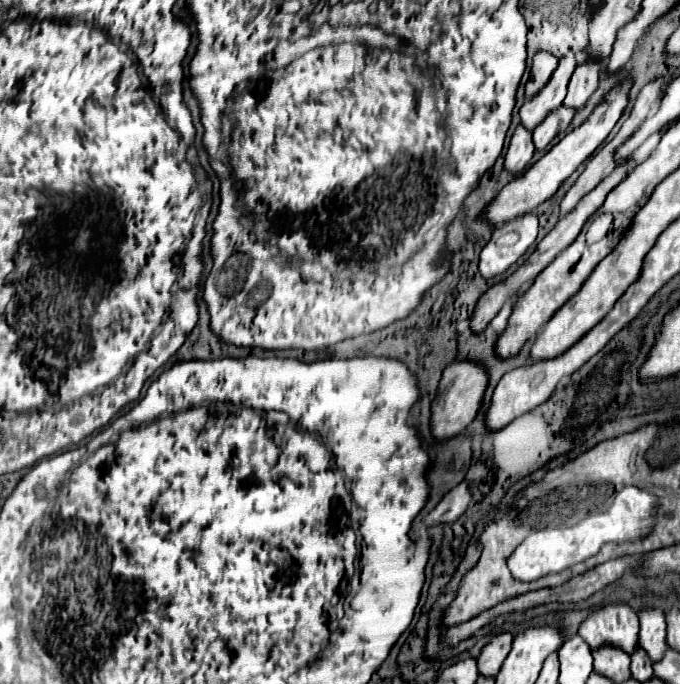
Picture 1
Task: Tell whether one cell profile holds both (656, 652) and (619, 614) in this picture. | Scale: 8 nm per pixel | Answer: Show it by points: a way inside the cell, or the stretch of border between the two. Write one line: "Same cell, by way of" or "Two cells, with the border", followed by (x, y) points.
Two cells, with the border (638, 614), (638, 618), (640, 621), (640, 631), (638, 640), (639, 647)

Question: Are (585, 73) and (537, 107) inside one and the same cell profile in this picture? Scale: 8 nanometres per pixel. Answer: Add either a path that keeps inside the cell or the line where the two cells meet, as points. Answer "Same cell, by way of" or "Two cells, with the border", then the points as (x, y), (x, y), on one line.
Two cells, with the border (564, 104), (564, 100), (568, 91), (568, 84), (571, 80), (572, 74), (575, 72), (575, 69)

